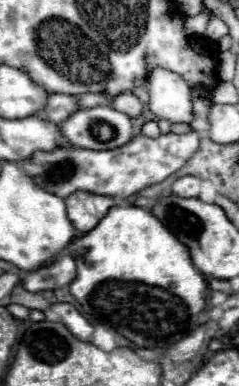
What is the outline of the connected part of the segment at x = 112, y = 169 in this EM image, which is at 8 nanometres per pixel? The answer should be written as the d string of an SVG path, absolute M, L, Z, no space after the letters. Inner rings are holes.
M198 132L188 134L160 134L158 138L148 138L144 134L134 136L130 144L122 148L96 152L82 150L74 146L54 148L50 152L38 150L28 160L22 160L22 172L30 176L40 188L54 192L60 198L70 196L70 192L94 192L100 196L118 196L122 200L138 194L142 188L166 180L170 174L180 170L188 158L198 150L200 136Z

